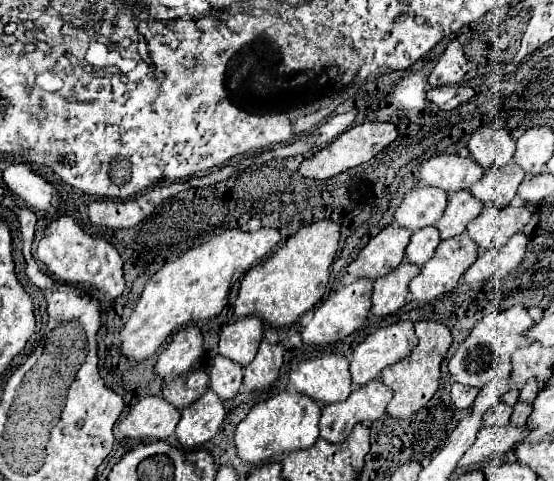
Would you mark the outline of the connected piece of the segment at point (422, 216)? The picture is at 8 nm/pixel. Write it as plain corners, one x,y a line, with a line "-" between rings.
416,187
404,195
394,217
398,225
410,231
418,231
426,225
434,225
442,217
446,201
446,191
438,187

